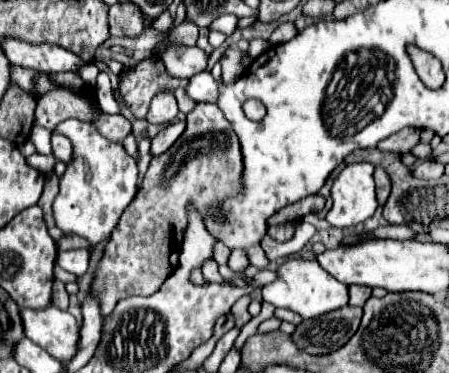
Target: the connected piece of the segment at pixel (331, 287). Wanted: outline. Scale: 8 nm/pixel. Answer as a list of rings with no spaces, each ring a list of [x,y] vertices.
[[[289,259],[277,267],[277,279],[261,289],[263,301],[273,307],[285,307],[299,313],[303,319],[313,319],[323,313],[341,309],[349,301],[347,285],[333,279],[315,259]]]

